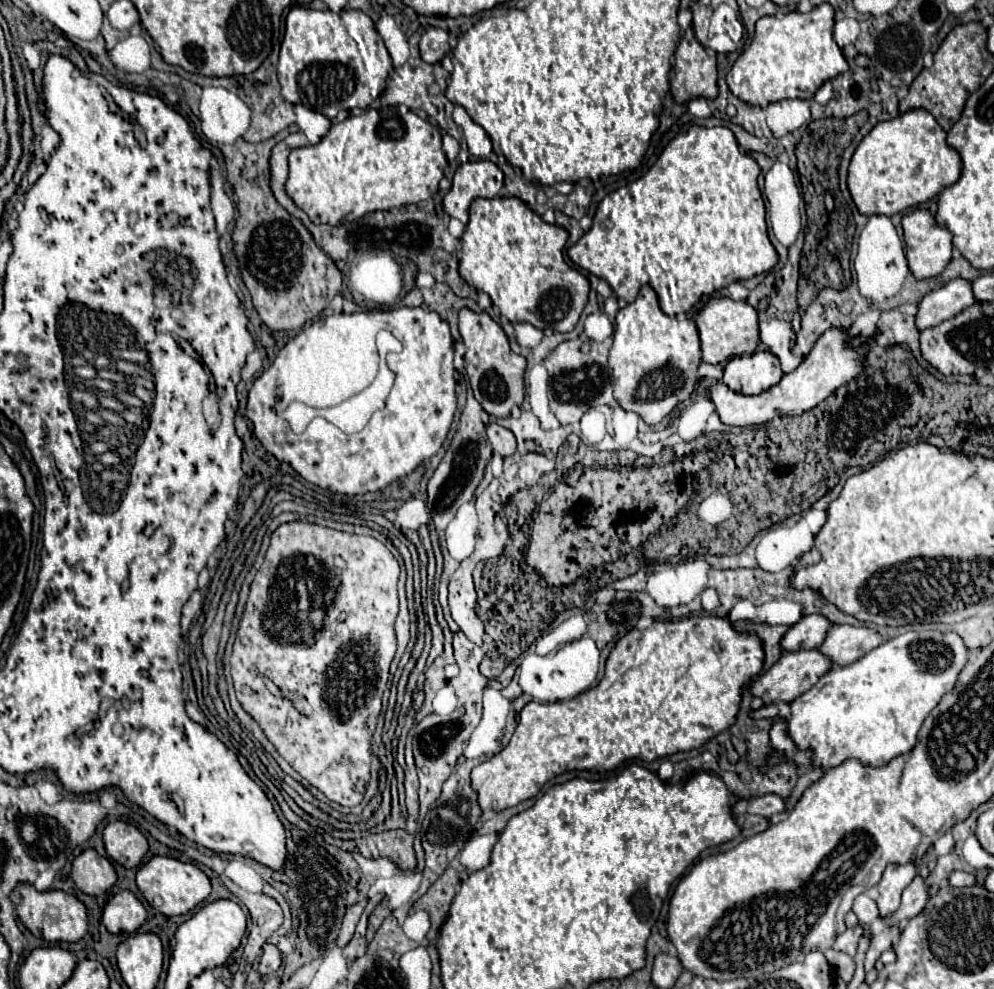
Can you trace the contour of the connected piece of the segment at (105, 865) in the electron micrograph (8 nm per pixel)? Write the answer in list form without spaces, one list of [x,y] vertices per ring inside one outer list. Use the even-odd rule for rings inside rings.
[[[92,847],[84,849],[72,861],[70,877],[76,883],[76,887],[88,895],[106,893],[116,883],[116,871],[112,863],[106,857],[98,855]]]

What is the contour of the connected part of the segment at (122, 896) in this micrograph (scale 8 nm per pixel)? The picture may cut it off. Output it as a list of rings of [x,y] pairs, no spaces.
[[[120,891],[104,905],[102,921],[110,933],[132,933],[146,921],[146,909],[132,891]]]

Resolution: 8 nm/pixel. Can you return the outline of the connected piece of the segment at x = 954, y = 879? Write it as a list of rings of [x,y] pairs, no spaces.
[[[954,871],[954,873],[950,875],[950,879],[948,879],[948,883],[950,883],[952,887],[974,885],[974,881],[976,881],[976,877],[974,877],[972,873],[964,873],[964,871]]]

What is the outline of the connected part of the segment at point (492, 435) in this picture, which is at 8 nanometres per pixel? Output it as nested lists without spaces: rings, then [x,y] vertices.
[[[488,423],[486,425],[486,433],[488,433],[488,441],[492,443],[492,449],[496,453],[500,453],[502,457],[512,455],[516,449],[516,439],[512,435],[512,431],[508,431],[506,427],[498,425],[498,423]]]

